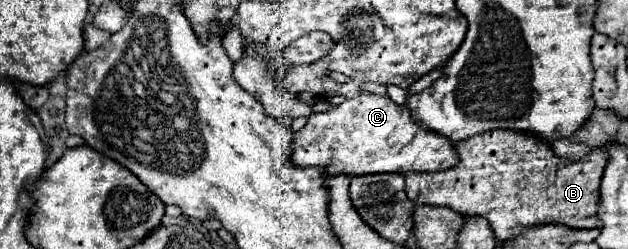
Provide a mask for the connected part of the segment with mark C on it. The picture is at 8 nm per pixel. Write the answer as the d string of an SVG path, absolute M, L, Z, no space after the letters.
M362 93L356 99L346 99L326 113L312 113L308 123L294 133L294 165L322 167L326 173L360 175L360 173L412 173L412 171L442 171L456 167L460 157L452 141L442 137L412 119L406 105L396 105L388 95Z

